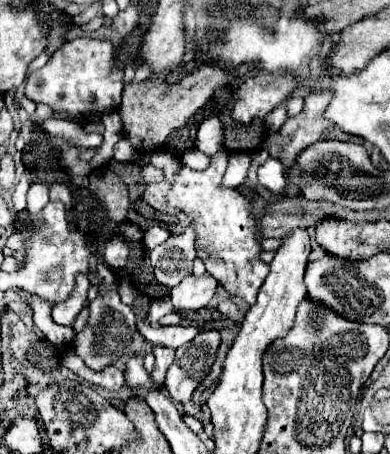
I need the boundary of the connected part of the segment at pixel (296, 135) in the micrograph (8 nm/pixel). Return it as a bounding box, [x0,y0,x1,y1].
[279,90,365,166]

